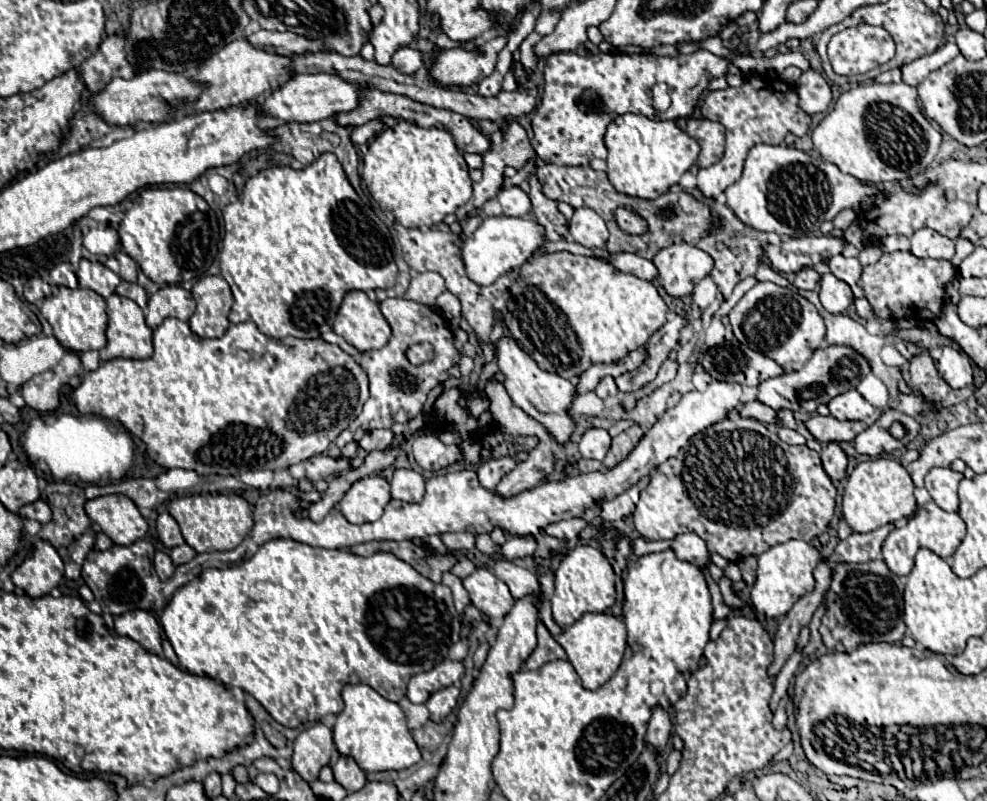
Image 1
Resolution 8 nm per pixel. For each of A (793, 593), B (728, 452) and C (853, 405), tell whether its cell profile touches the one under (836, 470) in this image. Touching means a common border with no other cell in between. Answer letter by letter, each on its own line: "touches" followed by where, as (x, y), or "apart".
A: apart
B: touches (824, 470)
C: apart

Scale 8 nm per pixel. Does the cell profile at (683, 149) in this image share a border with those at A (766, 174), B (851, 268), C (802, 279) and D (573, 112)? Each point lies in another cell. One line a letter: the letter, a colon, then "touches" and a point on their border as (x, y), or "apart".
A: apart
B: apart
C: apart
D: touches (634, 113)

